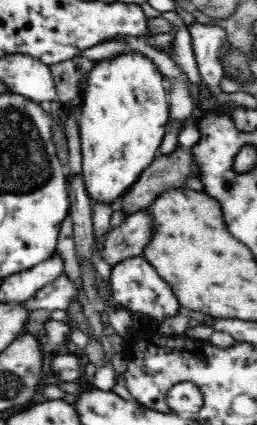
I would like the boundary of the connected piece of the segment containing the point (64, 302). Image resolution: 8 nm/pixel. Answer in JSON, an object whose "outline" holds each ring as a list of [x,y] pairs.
{"outline":[[[65,272],[54,281],[41,287],[30,299],[24,301],[24,306],[28,310],[48,309],[50,312],[68,311],[74,299],[79,296],[76,283]]]}

